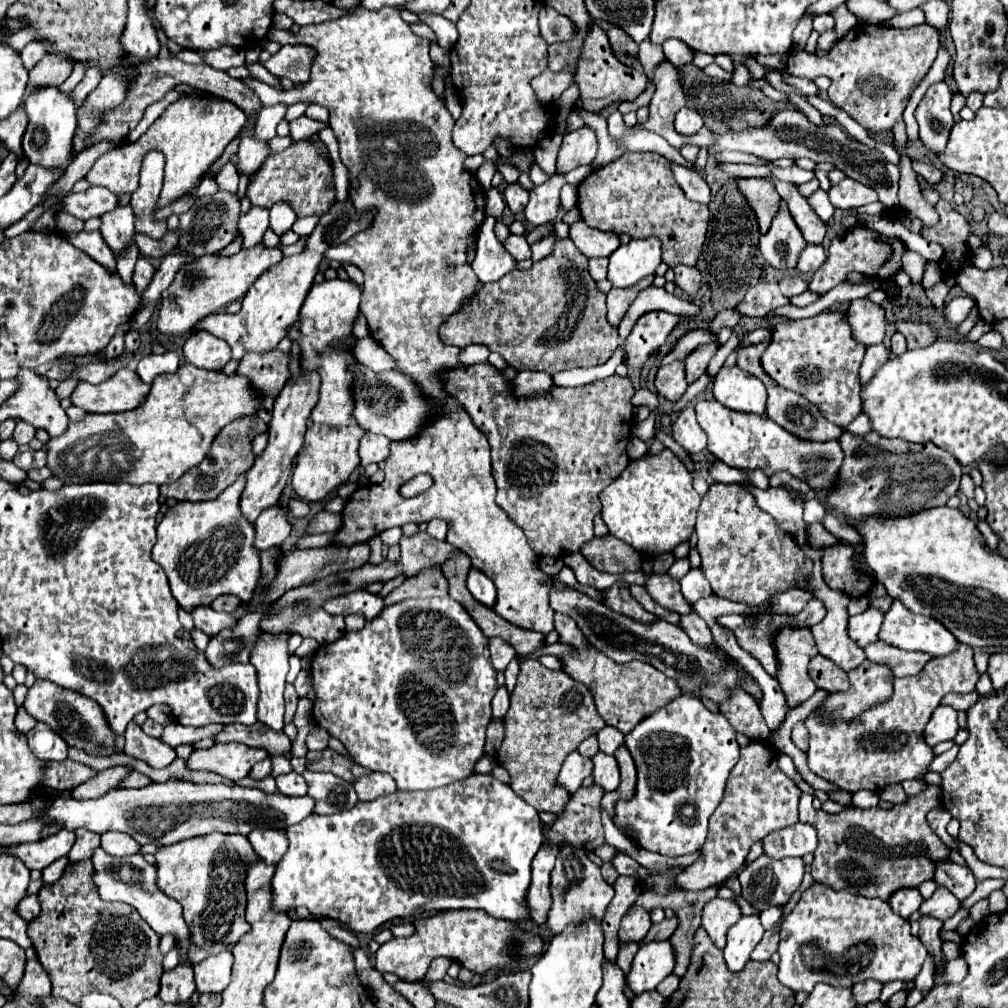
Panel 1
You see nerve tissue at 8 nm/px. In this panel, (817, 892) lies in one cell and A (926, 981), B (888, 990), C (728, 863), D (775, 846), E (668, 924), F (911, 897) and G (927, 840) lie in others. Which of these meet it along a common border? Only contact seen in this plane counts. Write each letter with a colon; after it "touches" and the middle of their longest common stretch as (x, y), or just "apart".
A: touches (921, 967)
B: touches (895, 980)
C: apart
D: apart
E: apart
F: touches (895, 911)
G: touches (850, 891)

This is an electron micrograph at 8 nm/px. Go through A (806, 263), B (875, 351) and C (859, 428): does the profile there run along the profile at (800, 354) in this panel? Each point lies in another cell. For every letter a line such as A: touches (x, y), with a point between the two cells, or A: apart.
A: apart
B: touches (860, 366)
C: touches (852, 421)

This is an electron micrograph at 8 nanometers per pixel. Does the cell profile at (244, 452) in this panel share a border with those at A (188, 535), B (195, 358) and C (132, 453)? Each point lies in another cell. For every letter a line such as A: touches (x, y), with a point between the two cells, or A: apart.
A: touches (216, 496)
B: apart
C: touches (209, 448)

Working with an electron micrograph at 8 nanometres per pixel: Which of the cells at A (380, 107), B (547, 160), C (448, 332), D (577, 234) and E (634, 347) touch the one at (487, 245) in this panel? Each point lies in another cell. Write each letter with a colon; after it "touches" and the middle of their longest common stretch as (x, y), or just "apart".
A: touches (474, 272)
B: apart
C: touches (500, 278)
D: apart
E: apart

